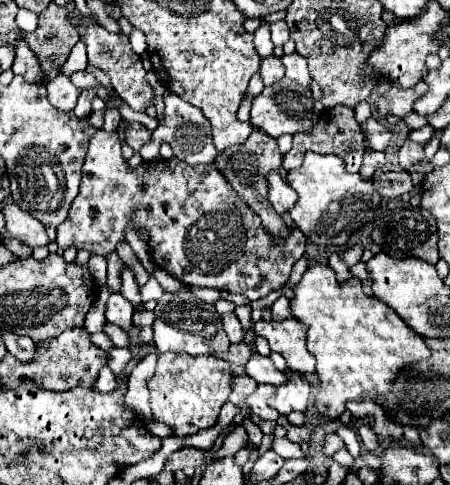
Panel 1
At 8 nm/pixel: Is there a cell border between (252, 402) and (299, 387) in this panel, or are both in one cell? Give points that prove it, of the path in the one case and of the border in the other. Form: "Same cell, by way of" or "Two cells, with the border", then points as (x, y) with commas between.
Two cells, with the border (276, 387), (276, 392), (269, 398), (268, 405), (280, 414), (281, 419)

